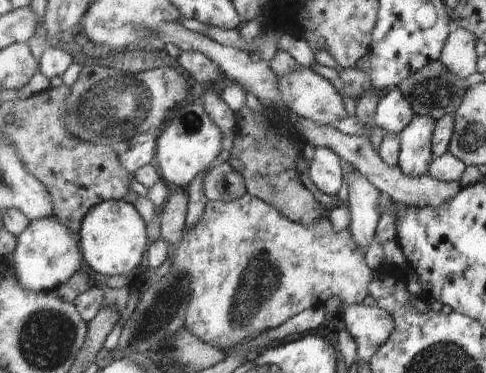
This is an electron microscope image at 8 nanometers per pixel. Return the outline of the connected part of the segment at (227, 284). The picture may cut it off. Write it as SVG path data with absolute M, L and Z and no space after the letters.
M247 192L227 202L209 201L197 227L184 231L172 266L185 271L192 286L187 328L209 345L227 352L271 327L281 326L305 307L323 305L333 298L343 305L361 305L374 274L349 228L336 233L328 216L318 217L313 225L289 221L275 207Z

